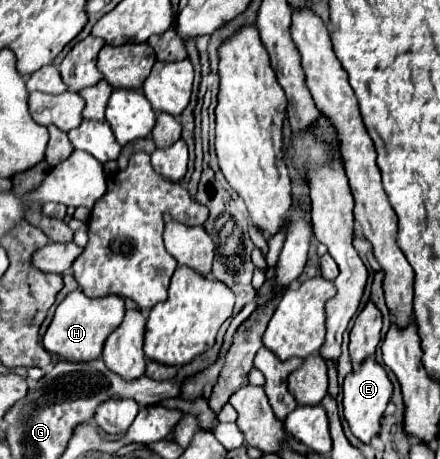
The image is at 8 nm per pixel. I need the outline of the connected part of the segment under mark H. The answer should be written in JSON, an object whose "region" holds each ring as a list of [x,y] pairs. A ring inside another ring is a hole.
{"region":[[[83,291],[69,293],[55,309],[53,321],[43,337],[43,347],[49,353],[57,353],[61,359],[67,361],[91,361],[101,357],[105,339],[119,327],[121,319],[125,315],[123,297],[119,295],[107,295],[99,299],[91,299],[83,295]]]}

